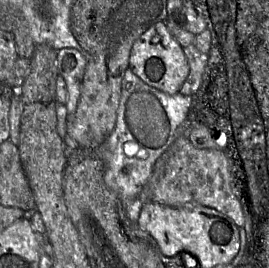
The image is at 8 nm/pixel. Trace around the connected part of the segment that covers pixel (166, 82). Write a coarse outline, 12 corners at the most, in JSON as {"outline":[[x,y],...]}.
{"outline":[[165,21],[133,44],[129,68],[148,86],[178,94],[189,75]]}

